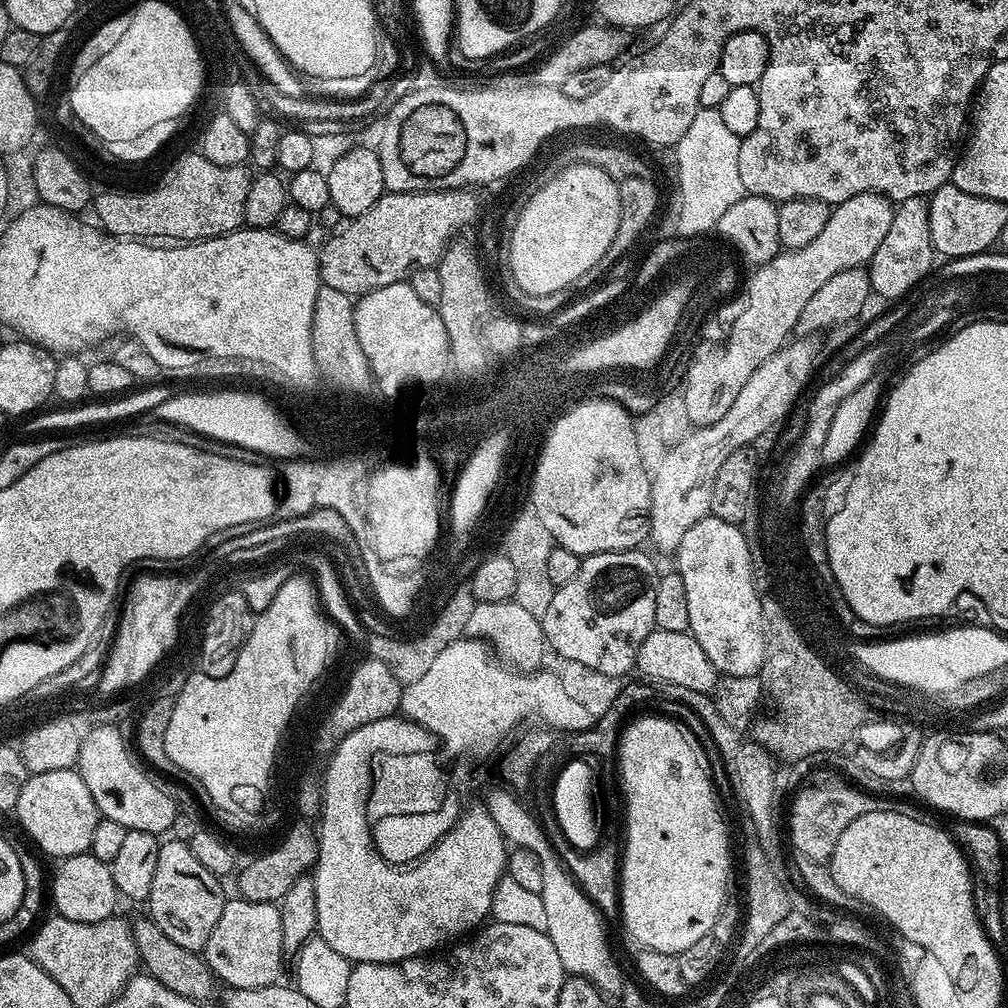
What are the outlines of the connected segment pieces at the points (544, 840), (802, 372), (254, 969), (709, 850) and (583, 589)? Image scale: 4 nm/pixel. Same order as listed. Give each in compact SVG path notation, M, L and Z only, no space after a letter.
M490 792L486 798L486 807L498 820L497 825L504 839L513 847L533 851L542 865L542 890L539 894L547 914L546 933L554 943L565 973L586 978L607 997L620 995L624 990L624 978L606 944L605 921L598 907L583 893L582 887L559 859L541 824L534 821L532 816L524 814L520 802L510 800L504 794Z
M789 339L774 354L770 354L770 358L766 358L766 362L762 362L762 366L754 370L754 374L750 374L746 386L742 386L738 398L734 398L734 403L730 405L730 410L726 410L723 418L718 418L718 422L708 424L705 428L693 427L686 434L686 438L682 438L682 442L674 446L674 450L670 450L662 459L655 461L654 471L651 473L652 489L650 490L650 514L648 515L651 543L656 543L662 551L668 554L675 553L676 548L682 542L682 537L686 535L686 530L690 530L694 522L710 515L710 498L714 495L714 478L718 478L718 470L722 470L722 462L726 462L730 454L752 446L748 444L754 443L763 432L770 431L772 427L775 429L791 413L792 409L797 407L799 400L796 399L803 394L804 387L807 386L808 379L812 376L812 371L815 368L817 371L822 360L820 344L816 340L819 339Z
M225 899L222 918L218 918L202 955L217 981L228 988L261 988L277 983L286 963L279 907L275 903Z
M667 715L644 716L641 720L633 719L621 731L618 743L618 757L620 756L620 784L624 787L624 808L628 811L628 833L624 836L624 865L618 868L619 879L619 919L624 919L624 928L637 941L641 948L654 951L679 954L685 952L698 938L702 938L714 926L720 916L720 911L726 907L724 895L728 892L728 871L732 868L732 860L728 857L728 828L724 825L724 816L720 813L721 801L718 799L716 785L708 773L708 766L704 757L700 755L695 743L687 732Z
M644 550L585 556L576 577L555 589L542 617L547 647L562 659L580 662L599 674L624 678L635 669L636 655L656 627L654 594L658 571Z

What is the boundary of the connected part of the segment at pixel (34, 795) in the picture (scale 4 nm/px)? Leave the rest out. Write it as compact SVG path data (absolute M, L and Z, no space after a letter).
M76 768L31 773L26 786L22 786L22 794L18 794L14 816L20 819L25 834L46 855L55 858L87 853L92 847L94 826L102 819Z

